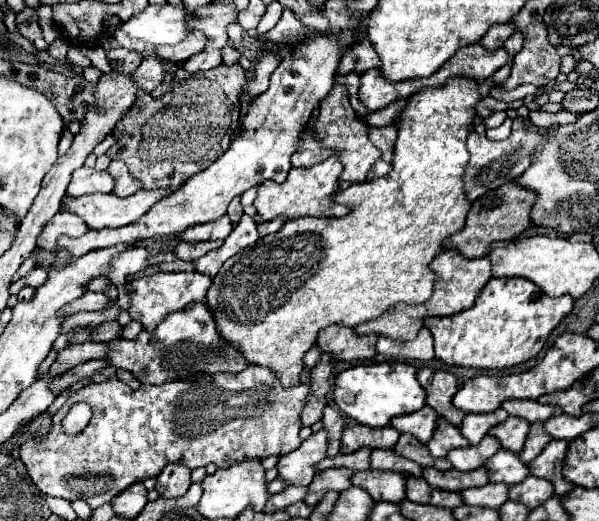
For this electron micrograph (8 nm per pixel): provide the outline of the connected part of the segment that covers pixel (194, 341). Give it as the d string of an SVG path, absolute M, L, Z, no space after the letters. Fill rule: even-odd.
M202 301L190 303L188 307L184 307L184 311L174 311L172 315L166 315L166 319L154 331L144 329L132 341L114 339L114 341L108 341L106 345L108 345L106 361L110 365L134 373L134 377L140 383L148 383L148 385L160 385L174 379L186 379L200 371L238 373L244 367L248 367L244 357L230 343L222 341L210 311Z

